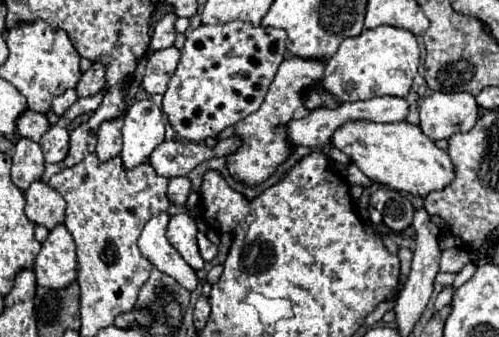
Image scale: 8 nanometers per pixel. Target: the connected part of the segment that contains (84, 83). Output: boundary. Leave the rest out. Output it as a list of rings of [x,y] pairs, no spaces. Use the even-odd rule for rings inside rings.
[[[94,63],[78,81],[76,85],[76,93],[78,97],[90,97],[90,95],[96,95],[104,89],[104,65],[100,63]]]

